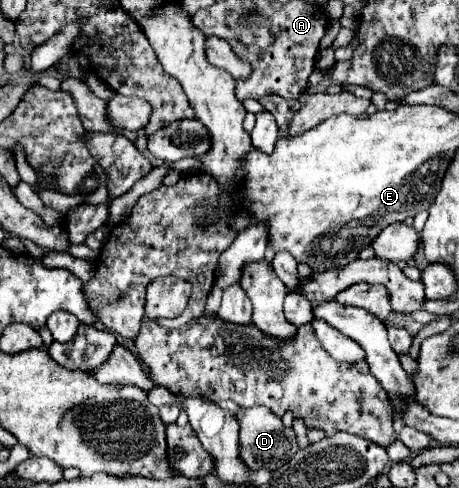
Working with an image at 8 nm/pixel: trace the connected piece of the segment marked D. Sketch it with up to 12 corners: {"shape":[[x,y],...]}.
{"shape":[[266,406],[240,410],[240,454],[274,472],[300,450]]}

